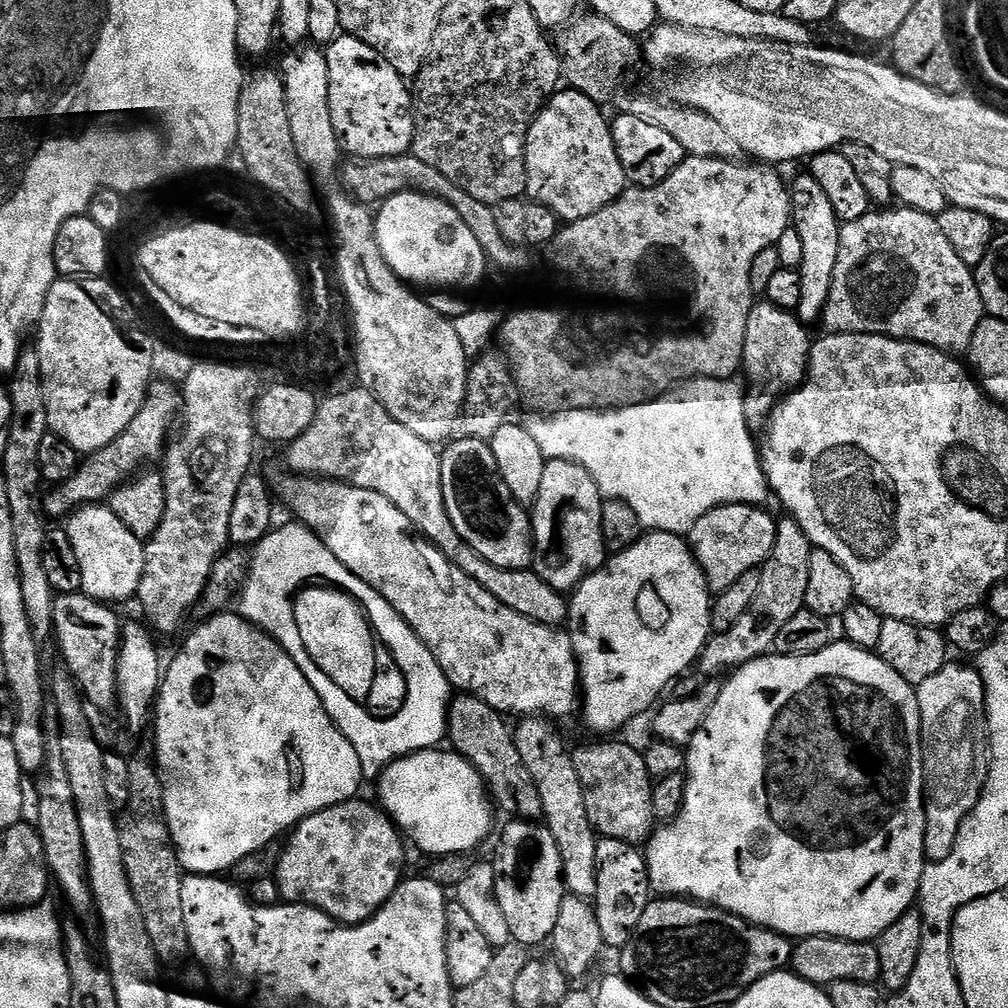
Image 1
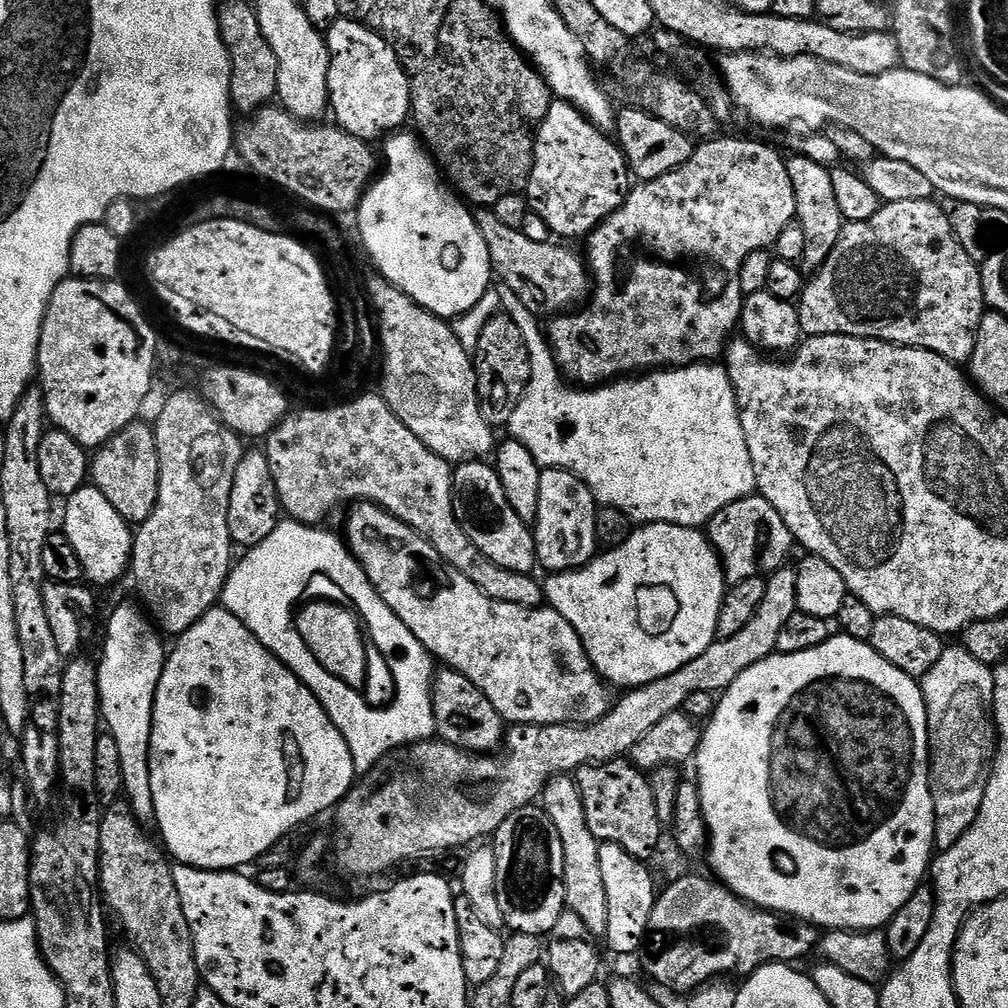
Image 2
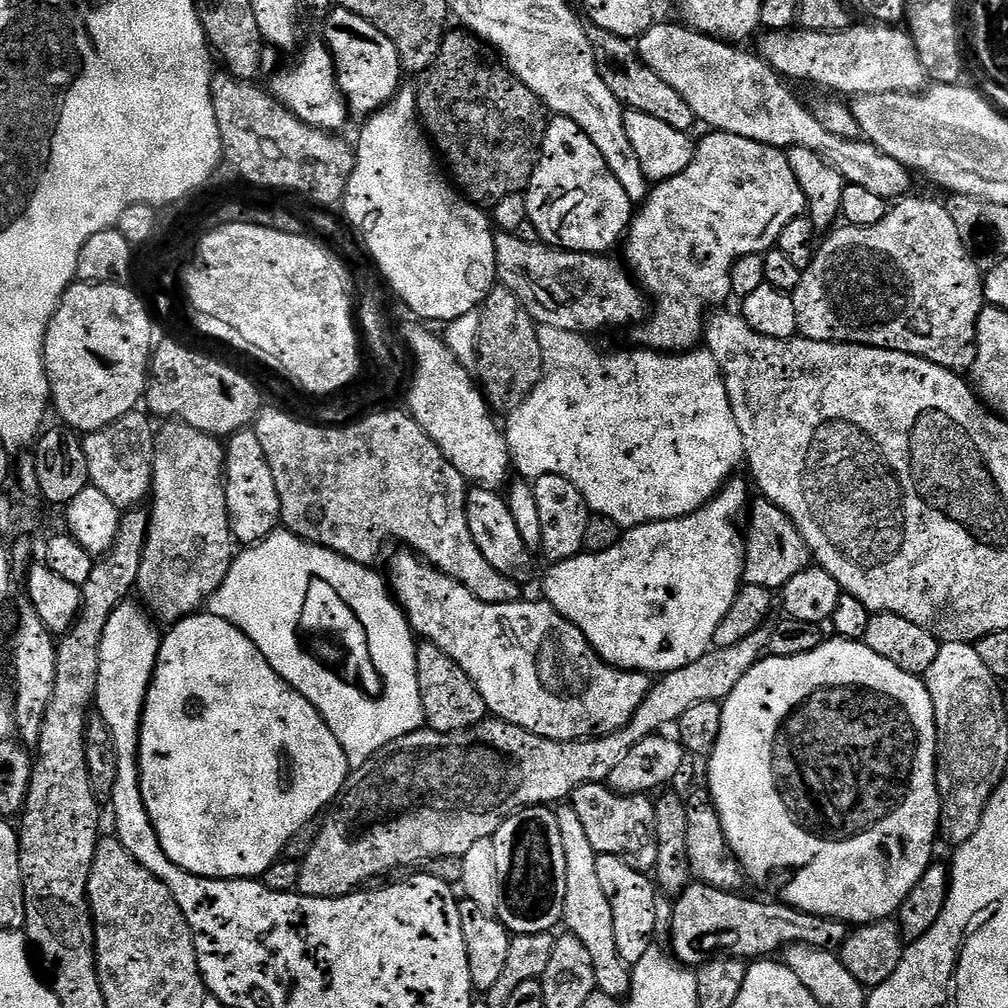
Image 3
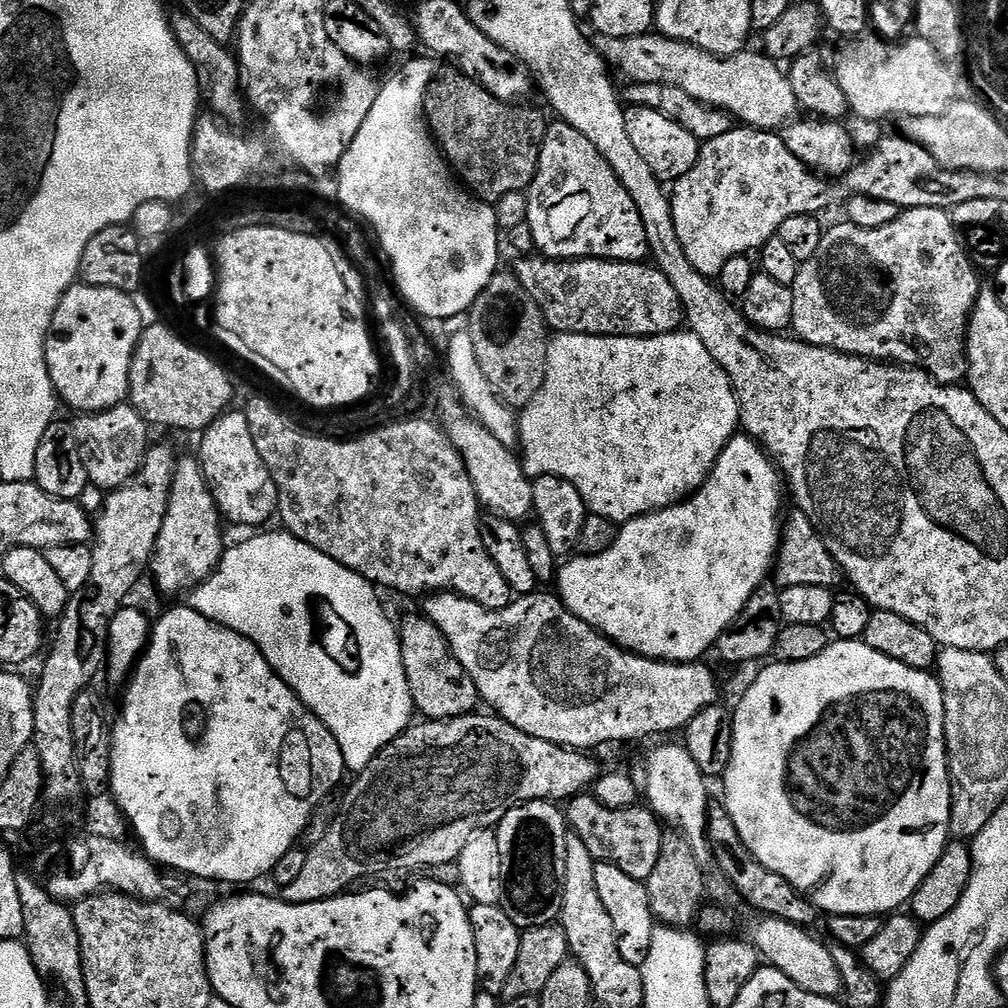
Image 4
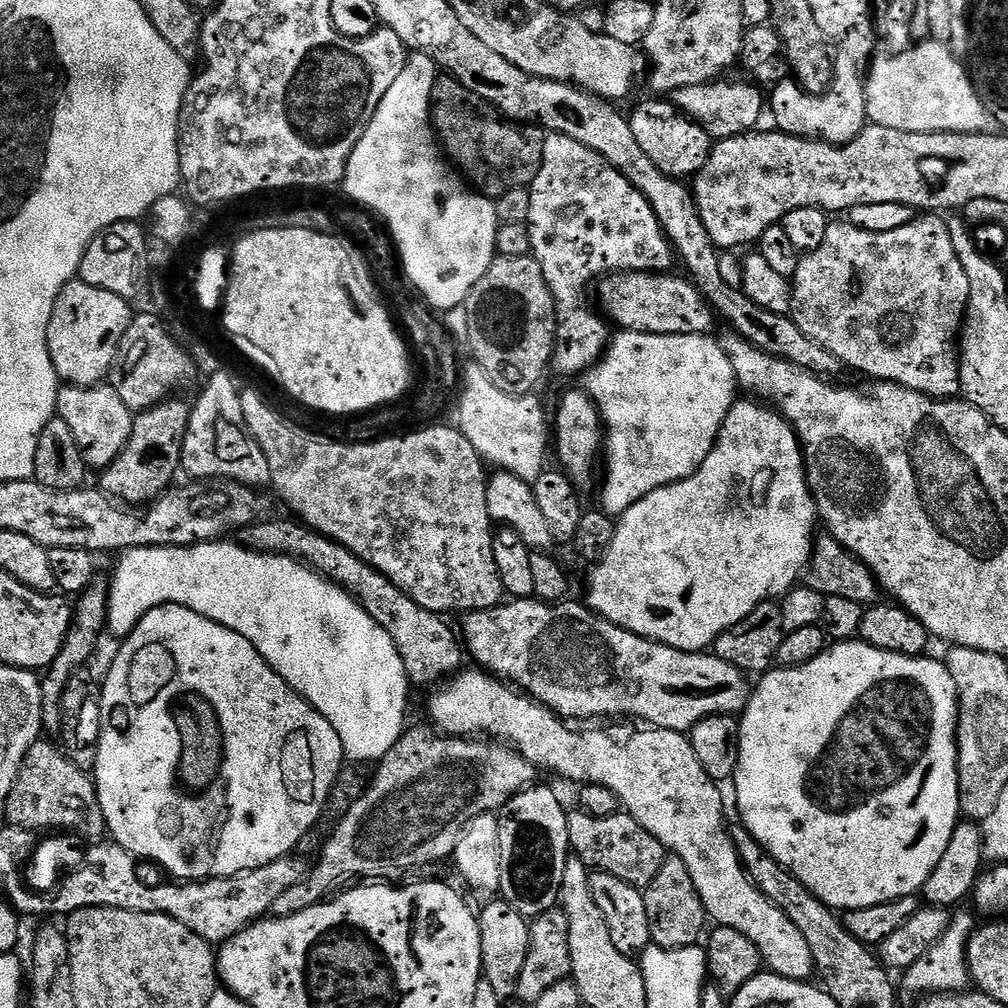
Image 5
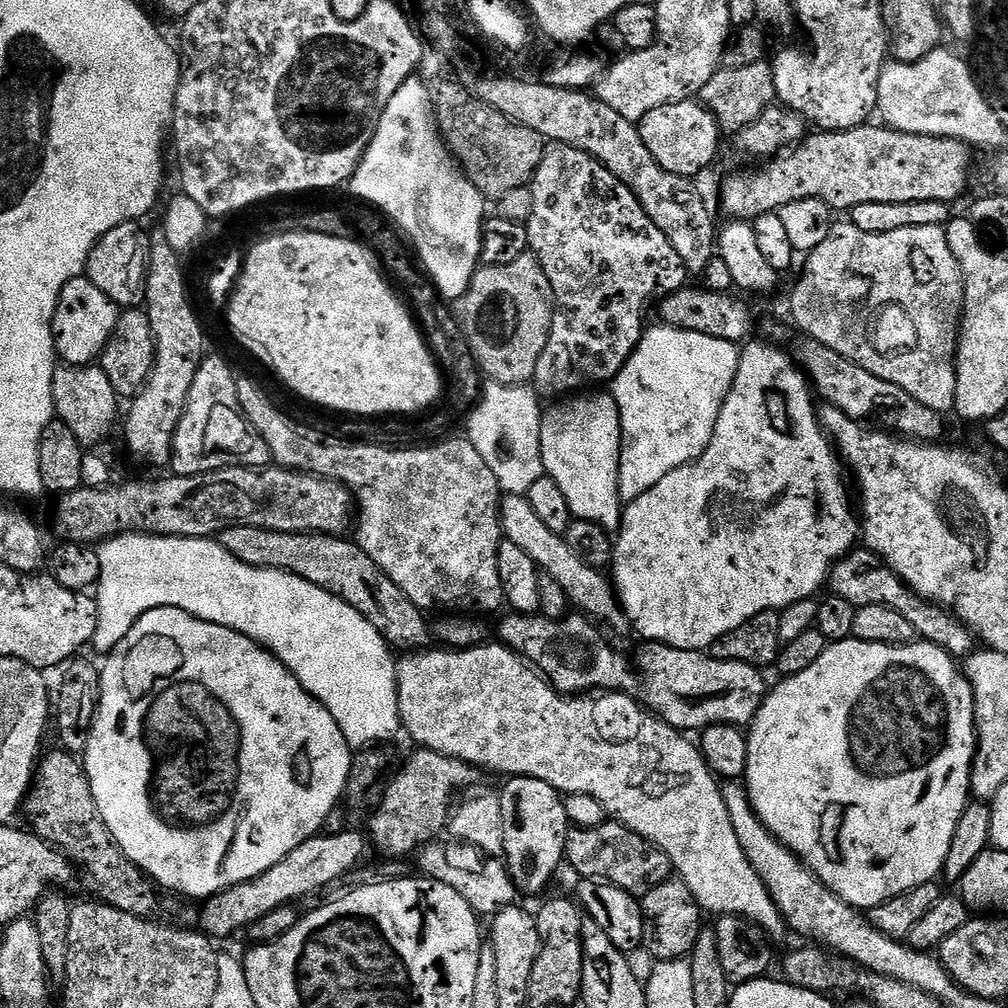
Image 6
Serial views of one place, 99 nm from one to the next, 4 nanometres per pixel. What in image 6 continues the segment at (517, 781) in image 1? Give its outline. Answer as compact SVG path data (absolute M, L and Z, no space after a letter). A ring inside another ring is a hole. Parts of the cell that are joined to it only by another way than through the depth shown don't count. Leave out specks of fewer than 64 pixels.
M238 526L228 528L219 533L218 543L224 547L238 562L246 562L246 566L255 568L273 568L294 574L330 594L334 594L342 602L354 606L378 634L393 649L420 650L430 640L430 624L427 624L425 613L351 539L340 536L321 536L319 534L290 534L262 530L258 526Z

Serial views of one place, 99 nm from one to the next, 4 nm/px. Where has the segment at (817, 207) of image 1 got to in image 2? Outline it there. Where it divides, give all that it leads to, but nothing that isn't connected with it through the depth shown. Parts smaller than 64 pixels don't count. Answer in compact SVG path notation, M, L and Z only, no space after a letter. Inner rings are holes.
M799 154L793 156L793 160L787 161L787 166L790 186L794 186L795 223L802 226L802 235L806 237L806 254L802 268L805 273L814 274L826 262L826 258L830 258L834 246L838 246L838 238L846 221L842 210L838 210L831 171L825 165L805 156Z

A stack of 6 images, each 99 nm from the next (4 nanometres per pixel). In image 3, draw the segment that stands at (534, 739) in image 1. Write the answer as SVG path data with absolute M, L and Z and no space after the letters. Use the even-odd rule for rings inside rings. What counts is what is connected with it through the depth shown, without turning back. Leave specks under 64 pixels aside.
M564 802L555 809L558 831L562 833L562 851L566 854L566 902L563 927L576 936L594 961L594 978L599 991L617 998L627 997L632 990L632 970L618 954L618 942L614 942L614 914L610 914L610 901L602 891L598 878L598 853L590 846L590 838L578 818L578 810Z

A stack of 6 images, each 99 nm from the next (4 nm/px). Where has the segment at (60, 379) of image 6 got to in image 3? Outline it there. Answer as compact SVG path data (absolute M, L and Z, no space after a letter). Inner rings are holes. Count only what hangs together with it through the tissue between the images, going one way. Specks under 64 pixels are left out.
M142 410L128 412L97 432L87 433L82 443L90 484L102 490L121 510L132 510L149 499L152 490L152 455L156 449L153 419Z

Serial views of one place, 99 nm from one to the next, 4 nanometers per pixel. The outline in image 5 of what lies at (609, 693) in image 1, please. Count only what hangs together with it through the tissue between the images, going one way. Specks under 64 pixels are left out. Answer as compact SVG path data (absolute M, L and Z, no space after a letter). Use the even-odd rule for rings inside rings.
M752 398L737 399L730 414L726 414L726 422L722 422L722 430L710 454L706 454L706 462L702 462L702 466L698 466L698 470L690 474L690 478L679 480L670 486L662 486L646 494L646 498L634 502L630 510L618 517L614 542L610 542L606 554L588 576L587 607L614 626L630 630L647 640L670 646L674 650L702 652L711 649L716 639L730 626L742 622L742 618L746 618L746 614L750 614L754 606L769 603L773 598L783 598L801 583L808 562L812 559L812 546L818 532L816 524L818 528L816 503L812 491L808 489L808 475L804 469L804 451L800 449L800 439L796 437L792 425L767 403L757 402Z

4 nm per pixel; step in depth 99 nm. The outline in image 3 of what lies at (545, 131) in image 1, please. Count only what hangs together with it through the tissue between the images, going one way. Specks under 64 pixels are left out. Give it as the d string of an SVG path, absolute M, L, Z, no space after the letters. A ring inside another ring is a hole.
M553 115L548 121L540 160L526 195L528 220L534 222L541 241L568 252L611 253L611 248L625 239L634 215L634 201L610 174L598 146L590 142L578 122L565 116Z

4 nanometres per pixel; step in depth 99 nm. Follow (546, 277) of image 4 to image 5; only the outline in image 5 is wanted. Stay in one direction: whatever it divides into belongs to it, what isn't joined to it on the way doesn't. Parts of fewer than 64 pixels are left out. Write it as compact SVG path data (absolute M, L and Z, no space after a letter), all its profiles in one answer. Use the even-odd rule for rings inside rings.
M625 272L603 277L598 284L599 311L617 329L626 332L663 336L709 335L713 331L711 328L718 323L718 316L711 304L691 279L672 275L662 272Z

